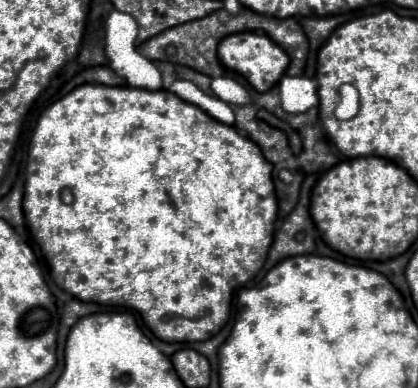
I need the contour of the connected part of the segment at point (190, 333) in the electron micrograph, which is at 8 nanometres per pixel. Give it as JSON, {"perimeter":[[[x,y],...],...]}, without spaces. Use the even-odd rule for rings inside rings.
{"perimeter":[[[82,84],[74,88],[70,94],[48,106],[44,114],[41,114],[30,142],[26,176],[26,192],[22,203],[26,224],[32,238],[40,240],[40,248],[46,254],[48,264],[52,264],[56,284],[66,292],[72,292],[72,296],[76,296],[82,302],[138,310],[138,314],[154,332],[154,336],[164,342],[198,342],[218,334],[228,320],[230,302],[234,300],[234,294],[240,286],[244,286],[258,274],[272,244],[278,203],[272,184],[270,162],[262,158],[258,144],[254,144],[250,138],[240,136],[232,126],[216,122],[204,110],[180,100],[170,90],[152,92],[104,84]],[[66,188],[74,196],[72,204],[64,204],[60,198],[60,192]]]}

